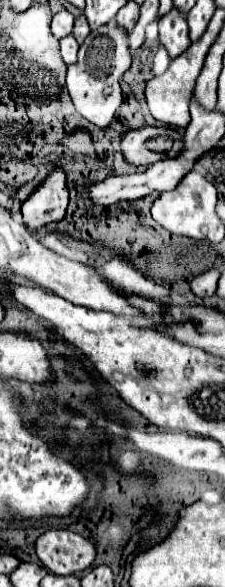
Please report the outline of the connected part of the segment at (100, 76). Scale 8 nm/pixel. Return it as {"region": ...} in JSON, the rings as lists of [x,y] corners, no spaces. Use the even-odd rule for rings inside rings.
{"region":[[[116,21],[100,25],[84,39],[78,51],[78,61],[68,65],[68,73],[66,73],[66,87],[70,91],[72,103],[84,119],[88,119],[98,127],[110,125],[114,113],[122,105],[120,77],[130,67],[130,63],[132,63],[132,55],[128,47],[128,31],[122,29]]]}

